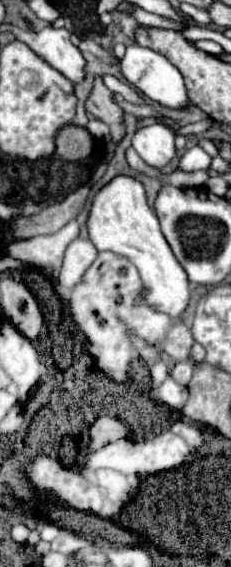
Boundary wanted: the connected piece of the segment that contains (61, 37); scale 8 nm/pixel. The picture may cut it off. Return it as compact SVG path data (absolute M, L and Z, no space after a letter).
M47 26L37 34L17 34L17 38L73 84L83 82L87 62L83 60L79 48L71 44L69 32L65 28Z

